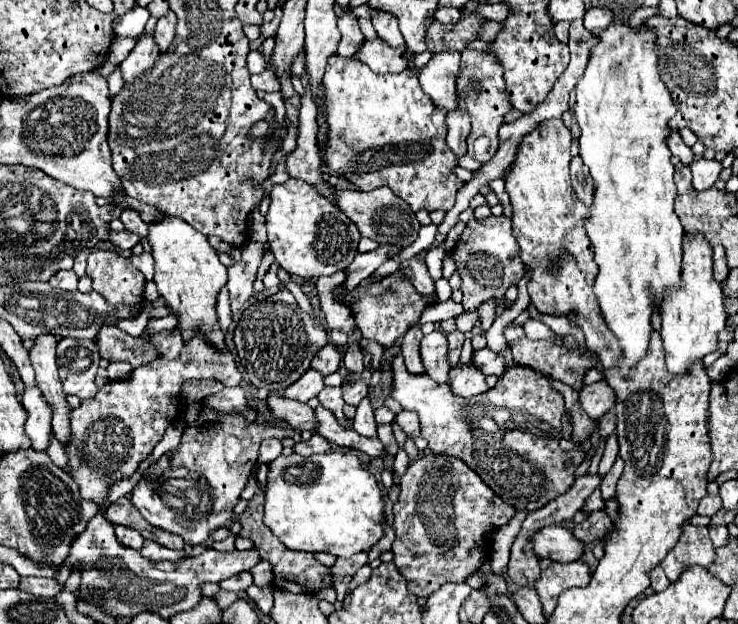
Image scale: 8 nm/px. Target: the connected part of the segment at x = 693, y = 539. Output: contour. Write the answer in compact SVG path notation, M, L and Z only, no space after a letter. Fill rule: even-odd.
M686 523L682 525L682 535L678 543L668 551L660 567L664 569L670 581L676 581L682 569L692 565L708 569L712 561L714 561L714 547L708 537L708 527L696 527Z

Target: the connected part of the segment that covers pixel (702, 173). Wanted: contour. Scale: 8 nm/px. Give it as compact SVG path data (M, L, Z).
M698 159L698 161L694 161L690 165L690 169L692 169L692 185L694 185L694 189L706 191L718 179L718 175L722 171L722 165L716 159L712 159L712 161Z

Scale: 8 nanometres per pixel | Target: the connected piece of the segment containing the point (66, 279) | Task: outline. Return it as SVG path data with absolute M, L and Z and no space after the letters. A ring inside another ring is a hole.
M58 271L48 283L54 289L64 289L64 291L74 293L76 291L76 285L78 285L78 277L76 277L74 271Z

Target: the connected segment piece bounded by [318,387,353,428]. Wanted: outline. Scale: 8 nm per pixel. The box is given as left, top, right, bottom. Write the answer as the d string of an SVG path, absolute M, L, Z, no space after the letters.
M324 387L320 393L318 393L318 401L322 407L330 409L334 413L338 422L346 427L351 428L353 421L347 420L342 412L342 407L344 407L344 399L342 399L342 391L340 387Z

